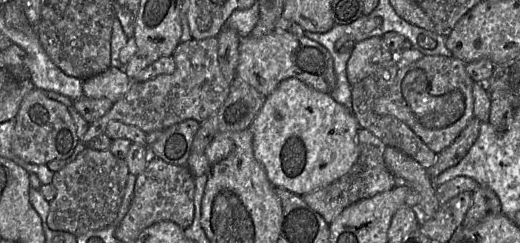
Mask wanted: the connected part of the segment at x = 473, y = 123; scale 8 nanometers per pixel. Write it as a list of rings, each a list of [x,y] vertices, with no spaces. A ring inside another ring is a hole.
[[[474,117],[459,136],[442,152],[437,154],[435,163],[428,169],[431,178],[437,177],[462,160],[478,137],[480,124],[481,121]]]

